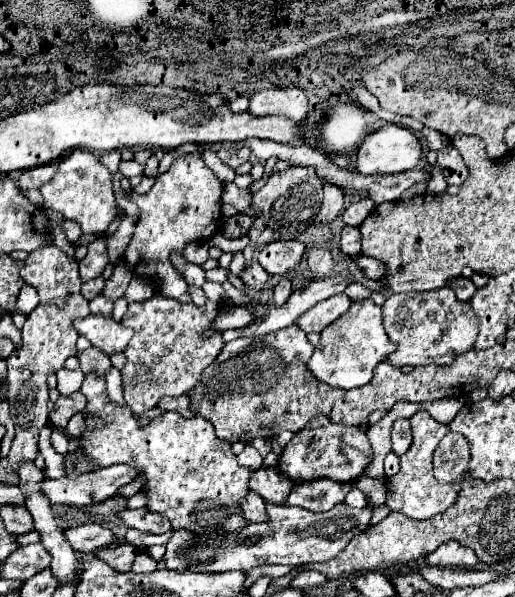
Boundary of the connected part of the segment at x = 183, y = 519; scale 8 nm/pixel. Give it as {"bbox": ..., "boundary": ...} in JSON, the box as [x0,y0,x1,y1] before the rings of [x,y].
{"bbox":[80,375,254,537],"boundary":[[[86,375],[80,391],[88,399],[82,449],[102,467],[124,463],[138,471],[138,477],[146,479],[138,493],[146,495],[148,511],[166,515],[174,531],[188,529],[190,533],[204,533],[204,537],[218,531],[240,533],[240,529],[246,527],[240,505],[248,495],[248,481],[254,469],[238,465],[230,443],[216,437],[210,421],[164,413],[154,417],[144,429],[138,429],[132,409],[122,409],[108,401],[104,379]]]}

